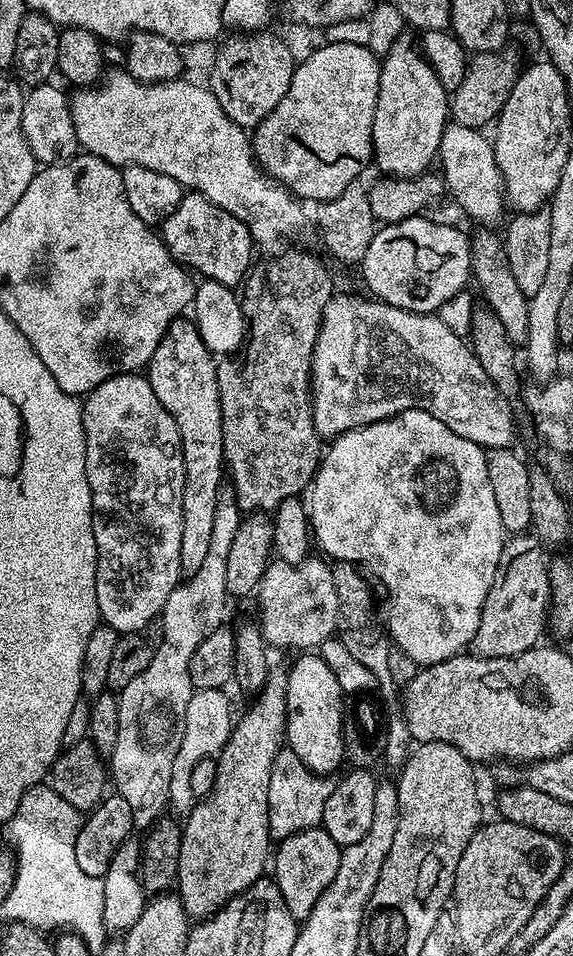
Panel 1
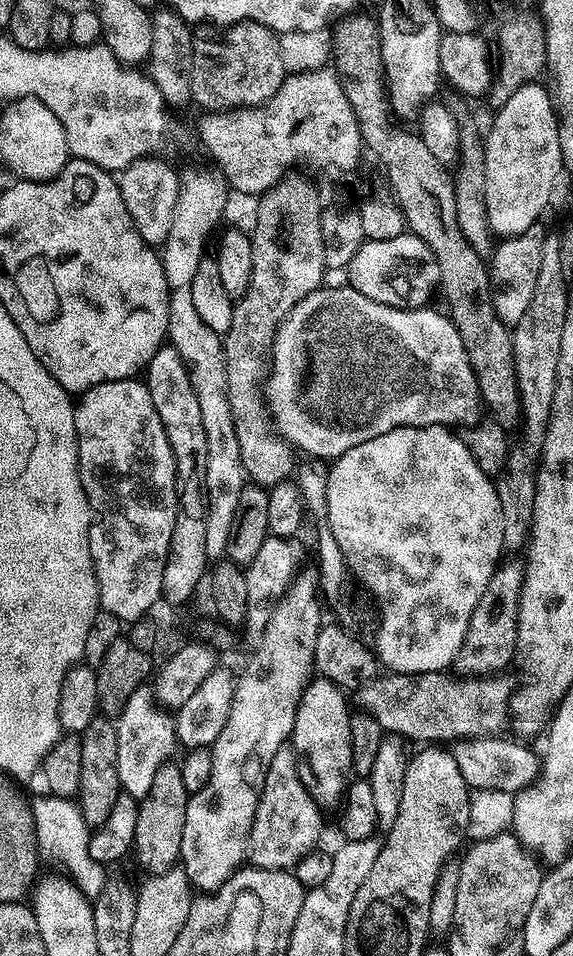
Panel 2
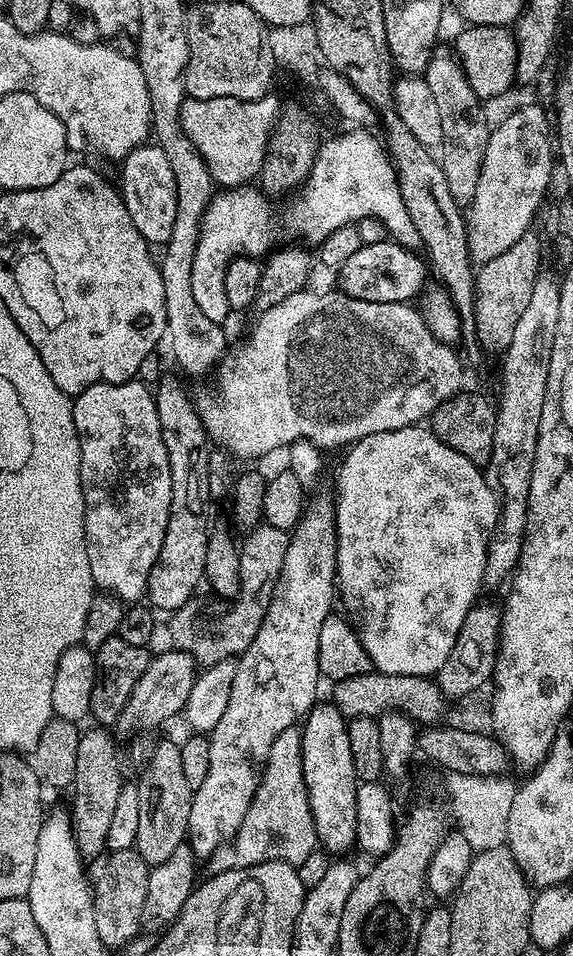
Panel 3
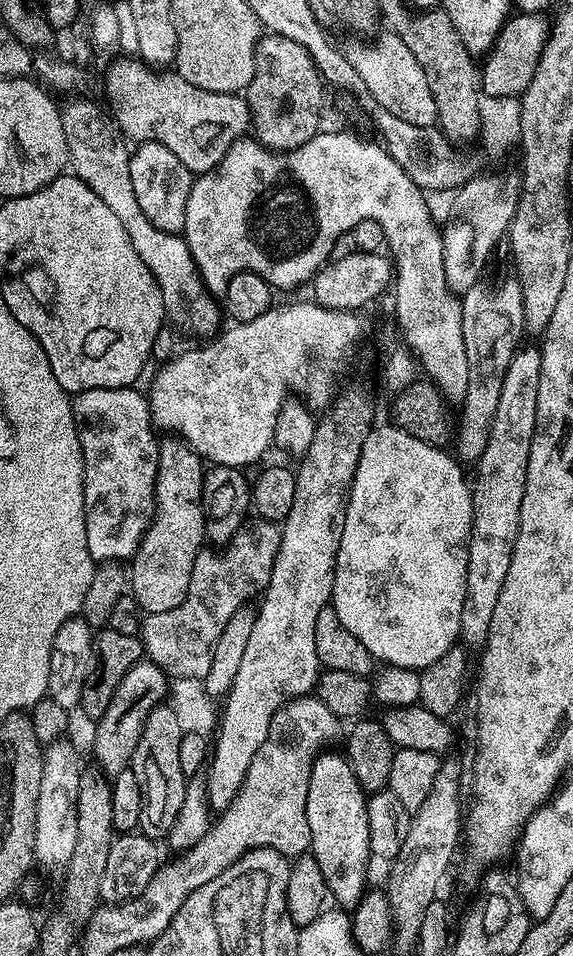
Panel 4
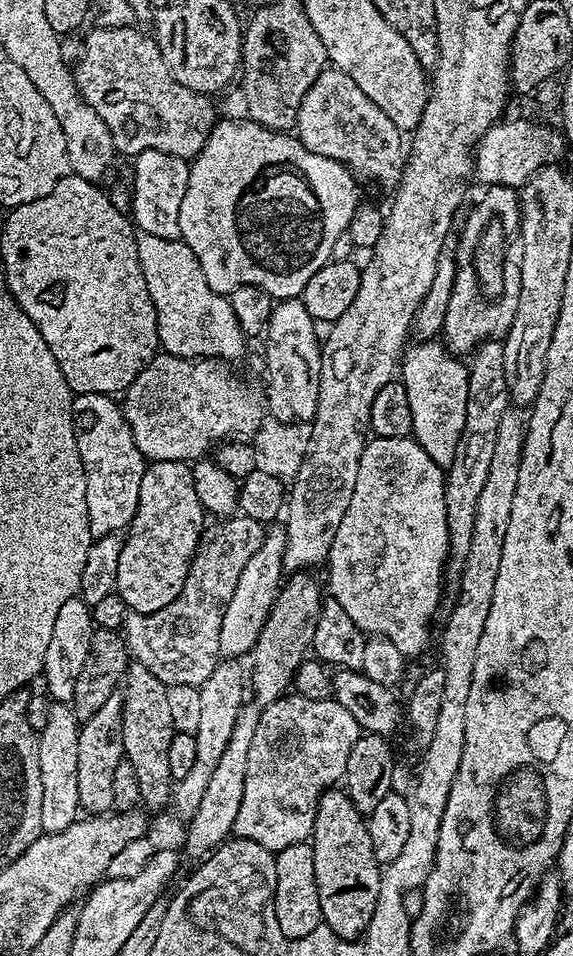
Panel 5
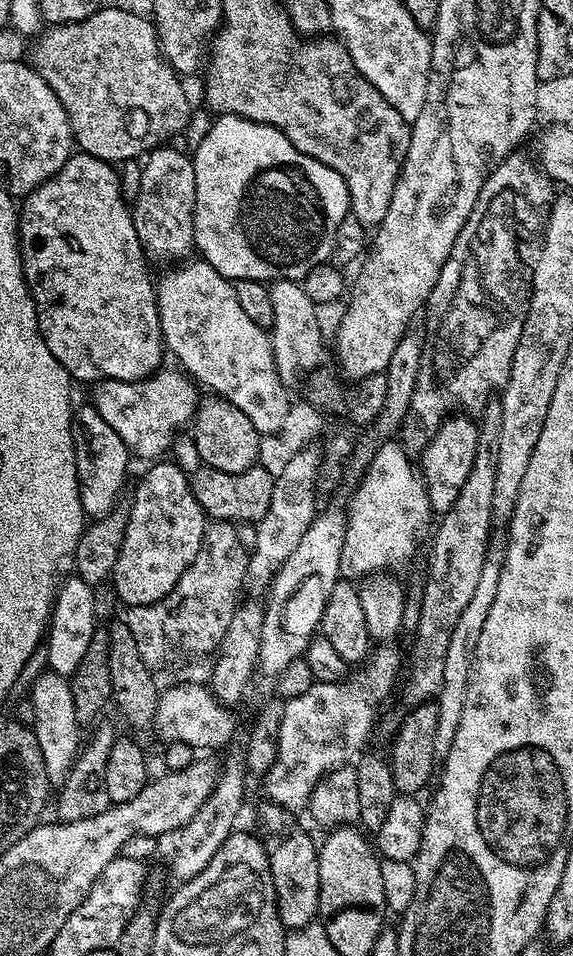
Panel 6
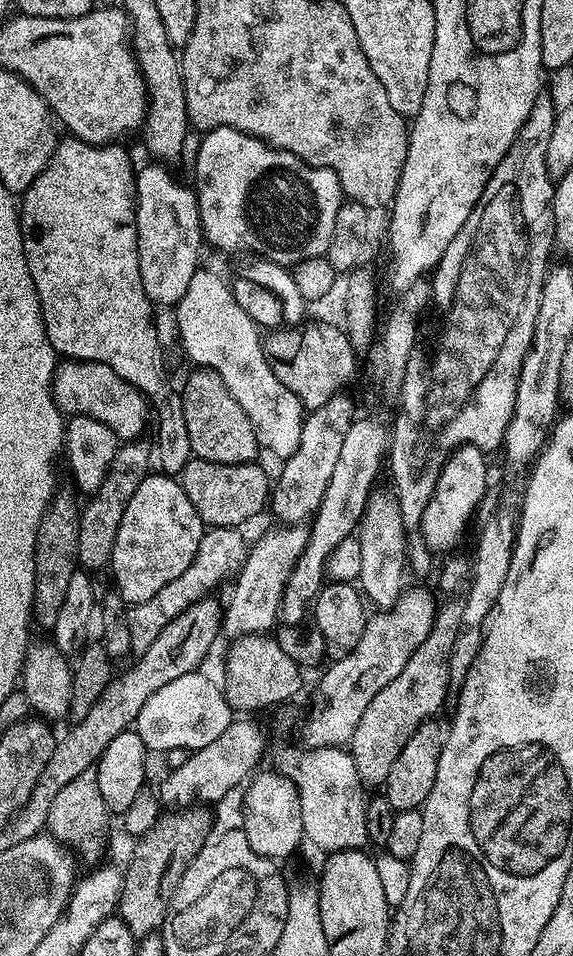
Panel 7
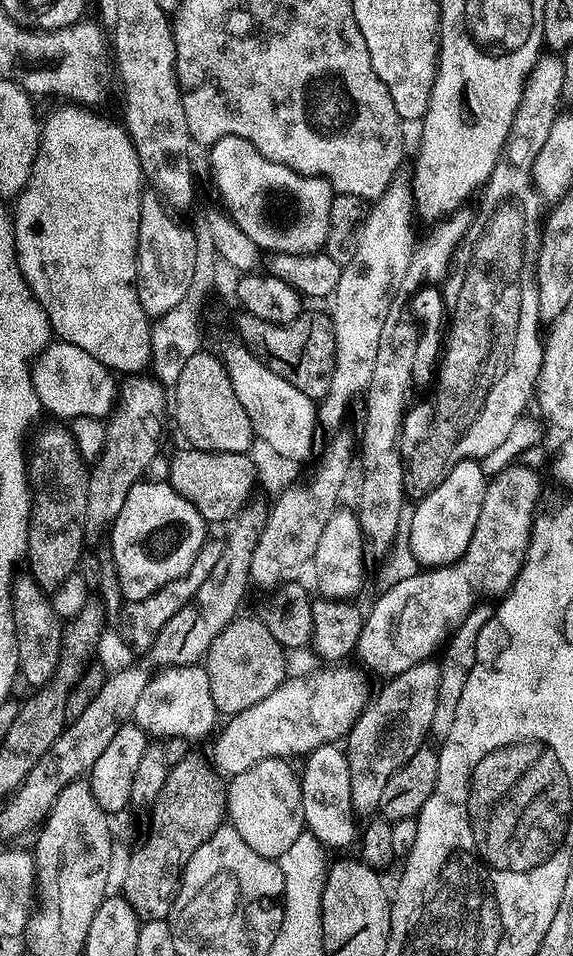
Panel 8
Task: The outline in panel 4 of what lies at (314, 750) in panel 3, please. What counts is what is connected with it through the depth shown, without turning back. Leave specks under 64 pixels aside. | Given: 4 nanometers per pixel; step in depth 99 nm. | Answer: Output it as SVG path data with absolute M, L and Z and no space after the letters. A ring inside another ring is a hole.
M321 751L310 770L310 790L306 794L306 822L310 822L310 854L322 870L328 884L328 895L344 910L355 909L364 896L368 884L370 850L370 822L368 796L362 790L347 755Z

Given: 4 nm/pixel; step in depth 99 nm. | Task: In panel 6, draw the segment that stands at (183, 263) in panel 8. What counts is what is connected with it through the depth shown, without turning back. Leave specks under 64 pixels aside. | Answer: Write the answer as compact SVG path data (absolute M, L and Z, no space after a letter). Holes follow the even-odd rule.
M157 146L147 153L140 172L140 185L136 188L136 204L131 205L130 219L138 234L138 242L144 248L149 261L164 266L184 262L193 255L194 202L196 183L191 155L179 152L173 146ZM148 160L148 161L147 161ZM176 260L176 261L175 261Z

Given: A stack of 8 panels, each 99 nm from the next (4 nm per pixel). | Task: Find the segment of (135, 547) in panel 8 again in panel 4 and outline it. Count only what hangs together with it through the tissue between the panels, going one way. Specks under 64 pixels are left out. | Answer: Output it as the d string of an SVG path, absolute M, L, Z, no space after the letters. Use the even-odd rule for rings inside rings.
M171 434L165 435L163 439L159 441L159 445L158 474L156 475L156 513L152 516L152 525L146 530L146 534L142 538L142 542L138 546L135 556L133 556L130 561L130 596L133 596L133 598L140 603L141 613L144 614L161 612L162 610L174 610L174 606L178 606L178 602L182 602L182 598L186 598L186 590L190 586L190 570L194 570L194 558L198 558L198 554L206 544L204 538L204 507L200 501L206 471L205 461L201 460L198 453L193 450L185 440L180 439L178 436Z

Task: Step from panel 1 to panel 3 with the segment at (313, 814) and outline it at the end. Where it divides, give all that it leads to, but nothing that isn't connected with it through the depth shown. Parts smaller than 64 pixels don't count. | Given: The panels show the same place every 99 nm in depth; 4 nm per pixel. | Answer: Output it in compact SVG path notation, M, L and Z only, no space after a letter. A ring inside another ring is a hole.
M293 726L286 730L282 730L282 734L278 734L278 738L274 738L274 746L270 746L270 758L265 762L264 771L260 774L260 785L254 794L254 798L250 802L250 810L246 810L246 818L242 818L242 826L238 826L238 834L229 843L224 844L218 850L214 850L214 854L210 854L206 858L206 864L208 864L209 868L207 871L215 874L218 872L225 872L226 870L234 870L235 868L254 866L255 864L261 864L267 860L281 860L287 864L298 866L302 862L306 862L306 858L310 858L310 854L317 851L317 848L316 827L314 826L314 818L312 817L310 802L308 801L308 795L306 794L306 782L304 781L304 775L302 774L302 734L300 733L299 727Z

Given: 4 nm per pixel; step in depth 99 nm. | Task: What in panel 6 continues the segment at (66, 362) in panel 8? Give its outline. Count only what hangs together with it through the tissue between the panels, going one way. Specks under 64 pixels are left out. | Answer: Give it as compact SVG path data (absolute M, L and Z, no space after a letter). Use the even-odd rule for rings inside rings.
M161 367L145 380L103 379L93 387L96 389L92 392L91 407L102 414L108 425L114 426L118 438L122 438L133 457L141 456L147 462L163 457L160 455L171 449L173 441L183 429L180 427L184 423L187 425L196 414L197 385L183 371L172 368Z

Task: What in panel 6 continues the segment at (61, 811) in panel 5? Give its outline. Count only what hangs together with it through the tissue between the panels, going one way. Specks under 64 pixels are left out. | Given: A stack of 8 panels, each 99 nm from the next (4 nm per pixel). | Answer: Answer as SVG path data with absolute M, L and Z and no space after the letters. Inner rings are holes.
M47 670L33 681L30 691L30 699L34 706L34 731L38 738L38 746L42 750L48 782L49 785L60 786L67 779L68 772L82 747L82 725L78 722L78 714L74 714L72 685L69 677Z

